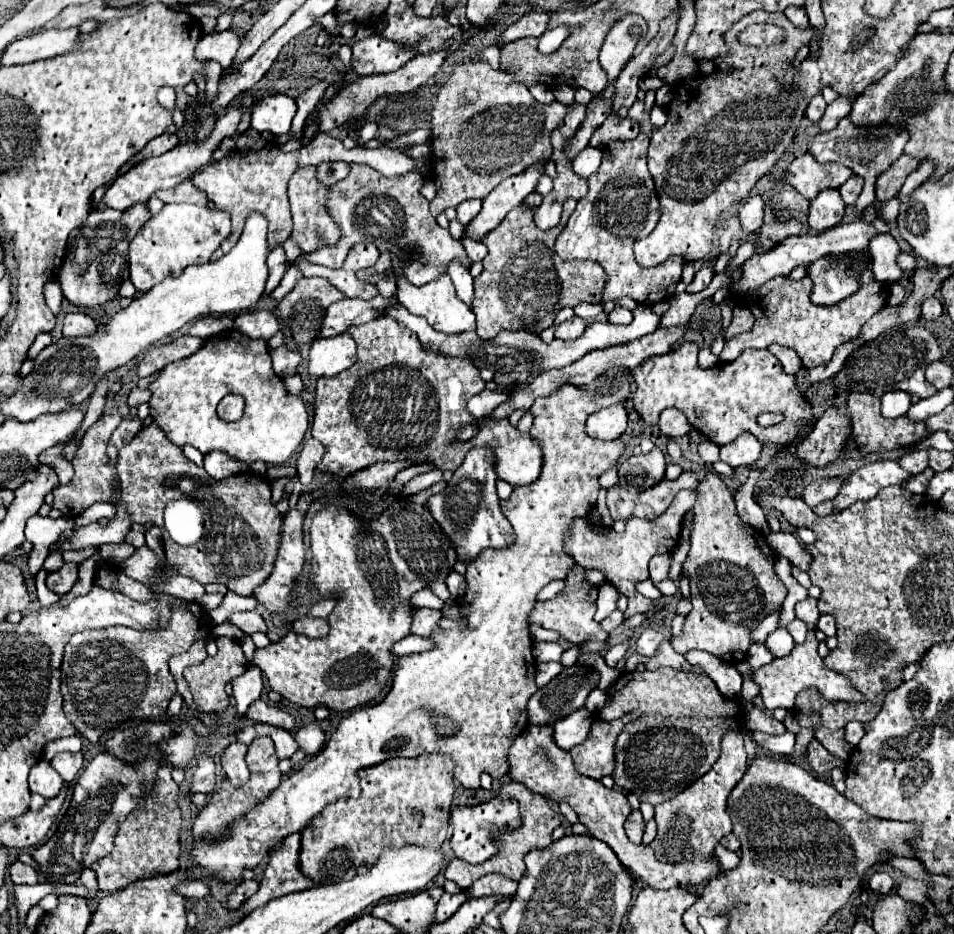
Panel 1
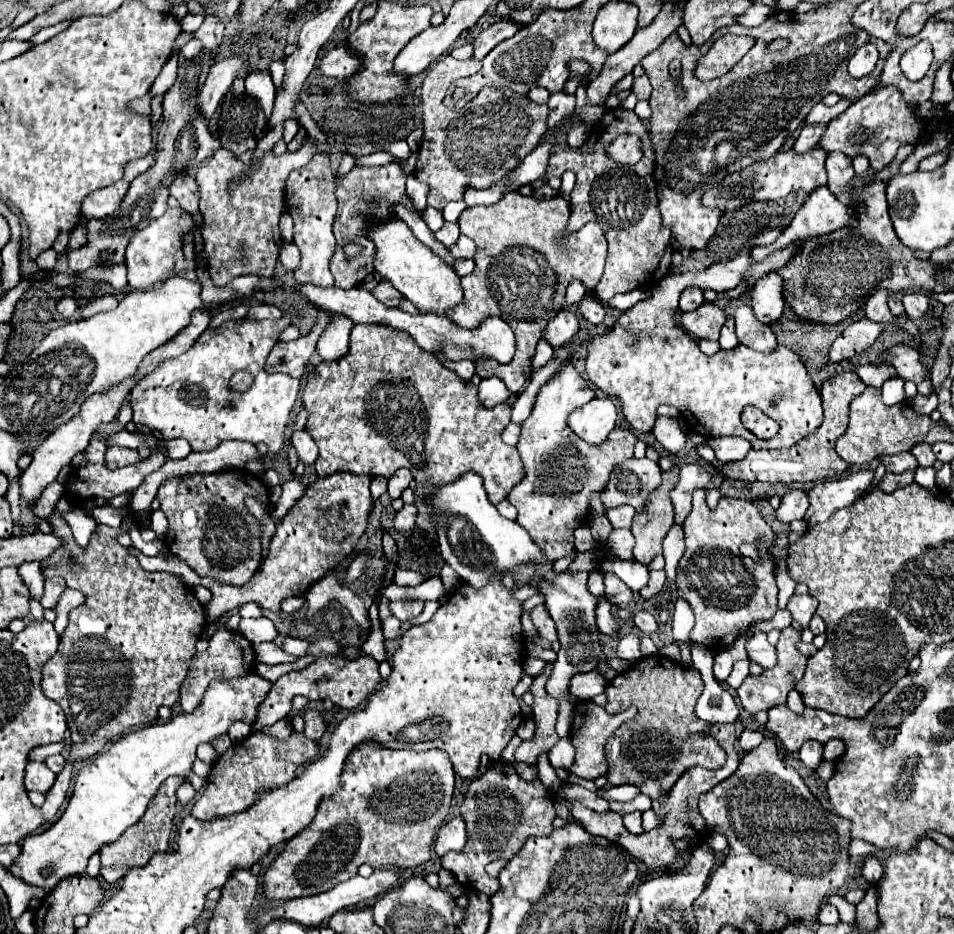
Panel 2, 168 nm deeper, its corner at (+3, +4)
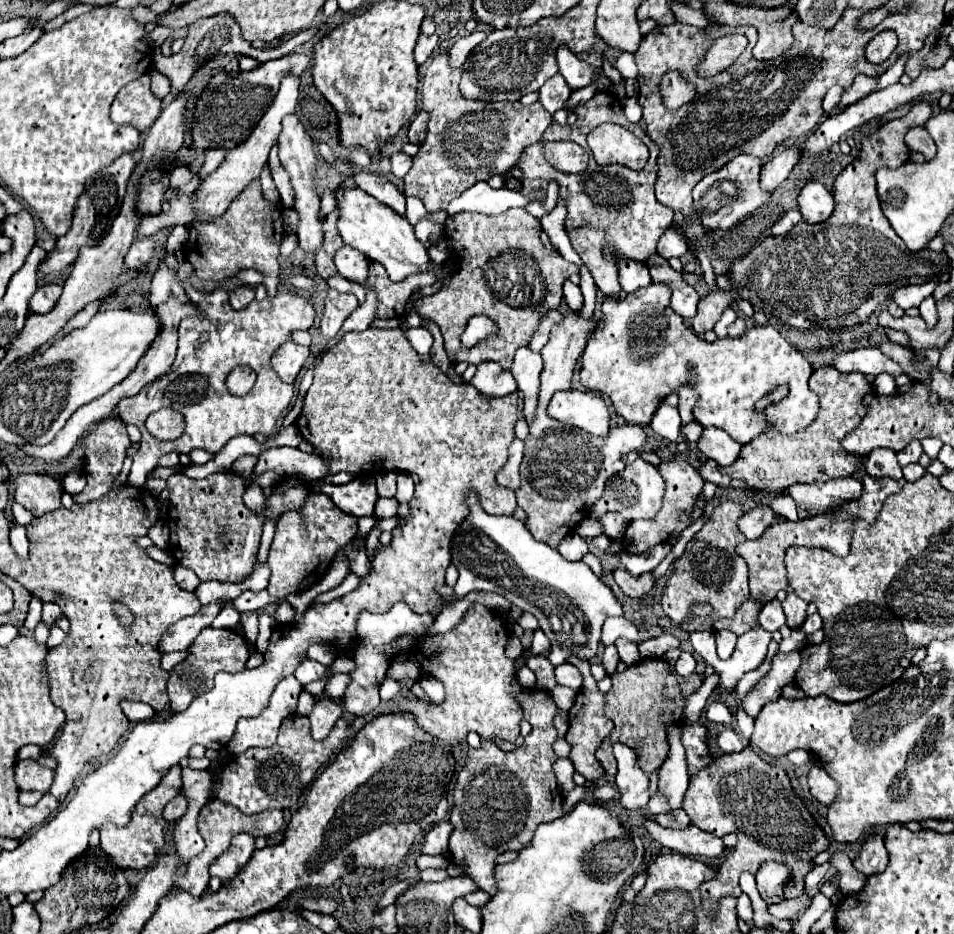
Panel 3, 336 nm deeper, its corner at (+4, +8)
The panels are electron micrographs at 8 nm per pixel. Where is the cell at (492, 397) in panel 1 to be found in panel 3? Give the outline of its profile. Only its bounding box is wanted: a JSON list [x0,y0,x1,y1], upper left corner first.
[470,360,516,396]

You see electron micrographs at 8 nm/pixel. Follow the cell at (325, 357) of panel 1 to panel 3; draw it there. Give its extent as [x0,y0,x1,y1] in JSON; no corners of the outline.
[320,290,358,340]

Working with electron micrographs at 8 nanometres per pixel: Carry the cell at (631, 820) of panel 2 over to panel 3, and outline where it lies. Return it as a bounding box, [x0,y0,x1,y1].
[644,820,726,858]

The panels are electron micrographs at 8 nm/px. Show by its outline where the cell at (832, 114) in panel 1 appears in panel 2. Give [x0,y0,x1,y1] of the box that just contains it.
[793,124,827,154]

